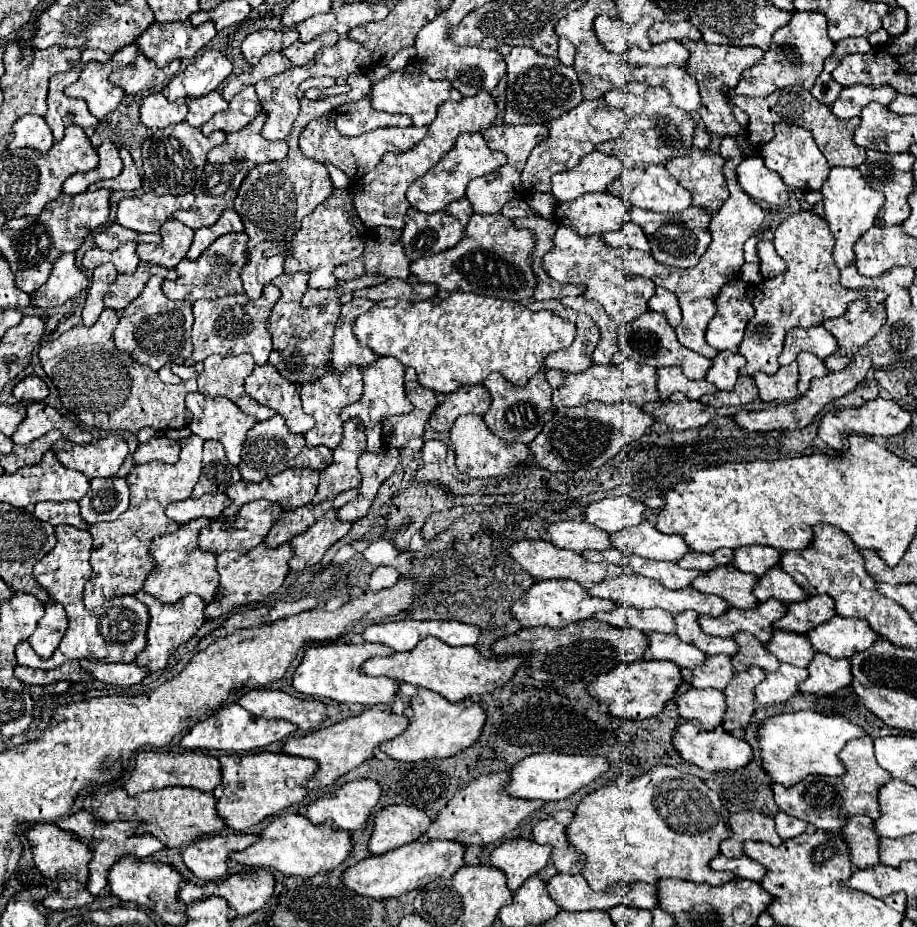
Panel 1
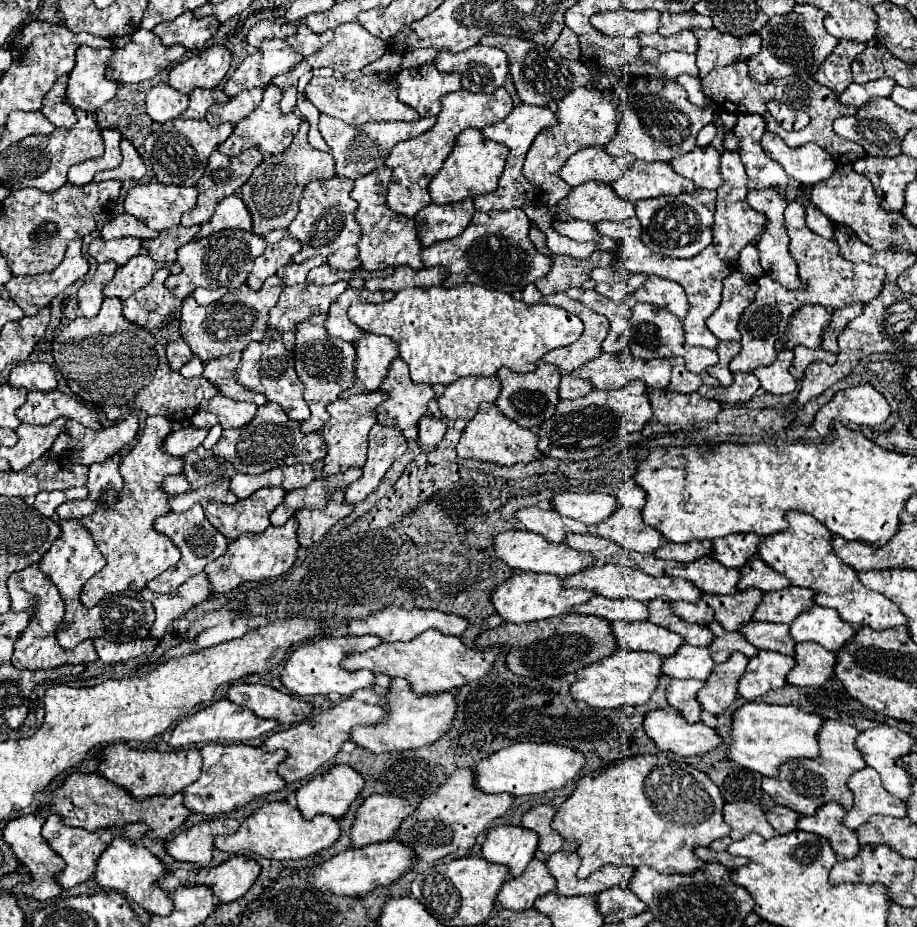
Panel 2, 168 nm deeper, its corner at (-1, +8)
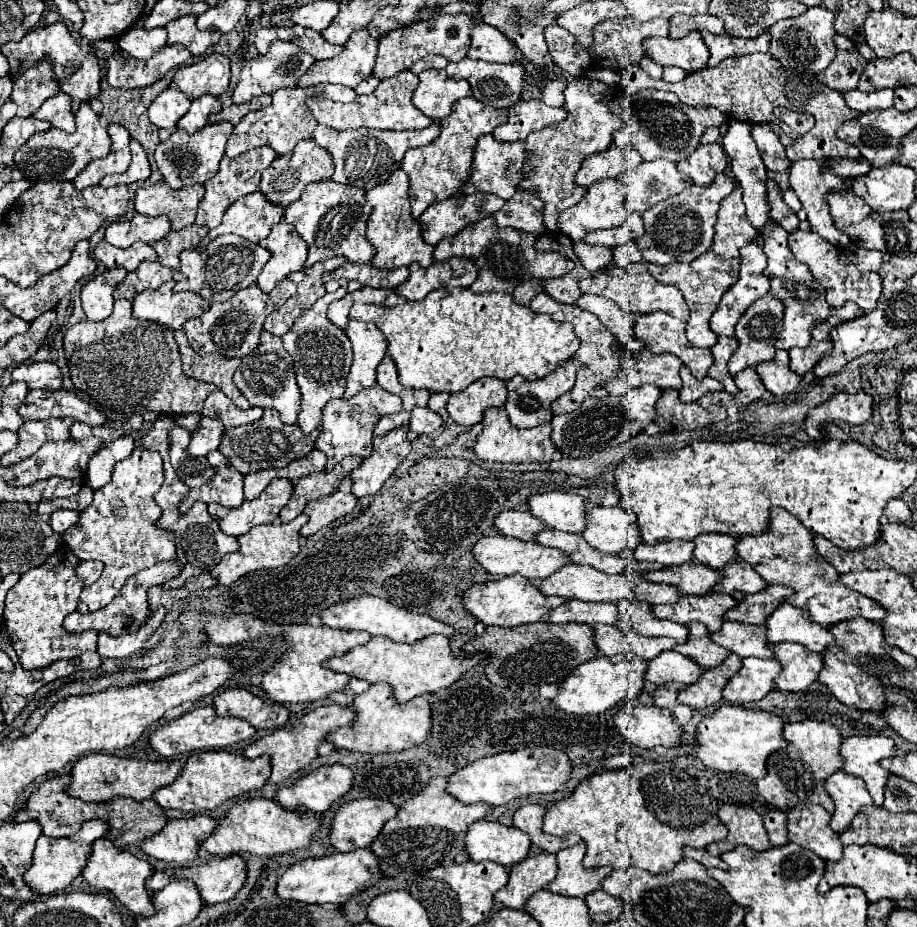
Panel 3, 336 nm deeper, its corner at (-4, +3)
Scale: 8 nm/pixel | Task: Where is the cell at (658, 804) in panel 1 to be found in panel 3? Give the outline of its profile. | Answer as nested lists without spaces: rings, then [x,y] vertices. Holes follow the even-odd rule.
[[[643,763],[621,769],[605,769],[587,777],[567,799],[549,807],[543,829],[551,835],[577,833],[587,845],[583,859],[585,869],[603,865],[625,869],[635,865],[653,875],[661,875],[671,871],[683,859],[683,847],[705,849],[709,843],[727,837],[727,827],[719,821],[717,809],[717,799],[711,797],[709,791],[687,771],[675,769],[669,763]]]

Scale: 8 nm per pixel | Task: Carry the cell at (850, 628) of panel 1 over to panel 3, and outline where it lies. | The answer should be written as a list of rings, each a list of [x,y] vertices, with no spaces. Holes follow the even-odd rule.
[[[783,603],[767,619],[767,639],[771,643],[801,643],[815,653],[823,653],[831,645],[831,629],[811,621],[807,611]]]

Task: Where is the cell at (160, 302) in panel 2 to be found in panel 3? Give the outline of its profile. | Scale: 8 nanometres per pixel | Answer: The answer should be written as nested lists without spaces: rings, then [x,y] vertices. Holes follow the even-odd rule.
[[[175,281],[163,283],[159,289],[147,289],[133,299],[133,317],[155,321],[173,331],[181,329],[185,321],[199,317],[209,309],[209,303],[191,291],[173,291]]]

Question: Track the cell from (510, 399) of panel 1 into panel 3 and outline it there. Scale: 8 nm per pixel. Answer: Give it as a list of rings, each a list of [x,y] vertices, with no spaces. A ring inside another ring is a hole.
[[[563,361],[563,365],[559,365],[559,369],[551,371],[547,377],[543,379],[537,379],[537,381],[527,381],[525,377],[517,375],[513,379],[507,381],[507,391],[509,391],[509,397],[507,397],[507,403],[505,403],[505,411],[509,415],[509,421],[515,425],[515,427],[537,427],[537,425],[543,425],[547,423],[553,413],[551,413],[551,403],[555,399],[559,399],[565,391],[569,391],[575,383],[575,373],[579,371],[579,363],[577,361]]]

